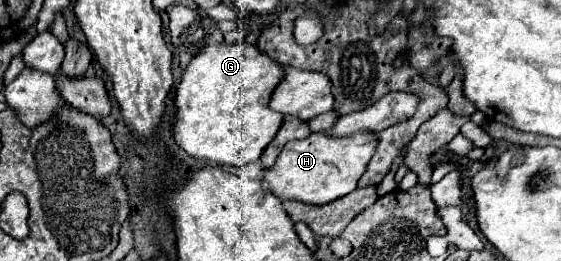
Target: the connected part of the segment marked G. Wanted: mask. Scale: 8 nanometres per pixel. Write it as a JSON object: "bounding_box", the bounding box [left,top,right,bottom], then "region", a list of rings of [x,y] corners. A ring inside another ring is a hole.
{"bounding_box":[173,43,283,167],"region":[[[237,43],[237,45],[215,45],[205,47],[201,53],[197,53],[189,65],[183,71],[183,77],[175,89],[175,121],[173,121],[173,139],[175,143],[189,153],[195,159],[207,159],[215,163],[245,167],[253,161],[257,161],[263,153],[263,149],[273,141],[275,133],[281,127],[283,117],[269,109],[267,101],[271,97],[271,91],[277,87],[279,79],[283,77],[283,67],[275,63],[271,57],[263,55],[255,45]]]}

